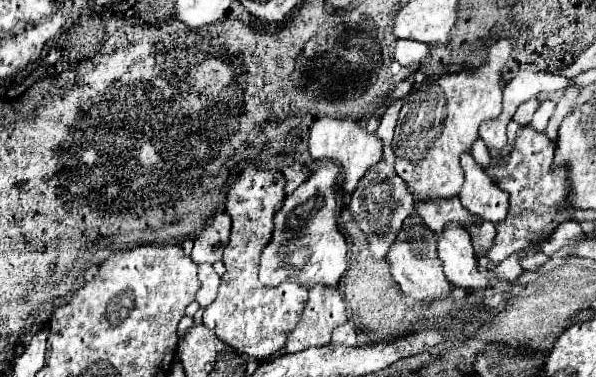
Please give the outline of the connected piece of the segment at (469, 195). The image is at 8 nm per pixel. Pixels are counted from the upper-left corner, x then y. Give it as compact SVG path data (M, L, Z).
M471 154L461 156L461 166L465 172L465 184L459 192L463 208L491 224L503 222L507 216L507 192L499 190L499 186L487 178L487 172L473 160Z

